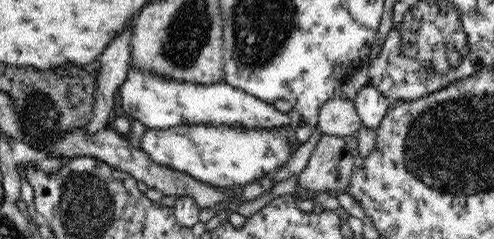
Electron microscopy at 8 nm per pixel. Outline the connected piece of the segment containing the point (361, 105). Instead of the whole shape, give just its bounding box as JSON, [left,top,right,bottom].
[353,85,394,128]

